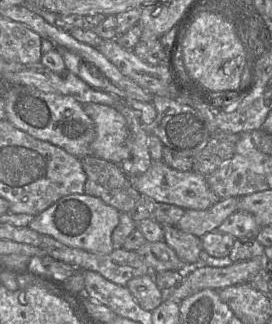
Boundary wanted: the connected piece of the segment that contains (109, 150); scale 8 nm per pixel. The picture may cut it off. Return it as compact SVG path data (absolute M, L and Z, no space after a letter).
M99 103L82 105L95 125L89 155L120 165L129 156L128 128L124 116L112 106Z

